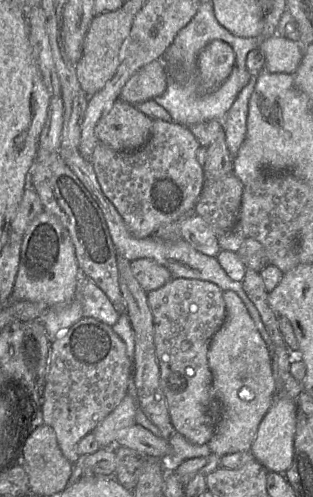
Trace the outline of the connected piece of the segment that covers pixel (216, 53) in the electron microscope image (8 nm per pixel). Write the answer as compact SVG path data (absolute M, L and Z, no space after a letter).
M214 40L198 57L198 87L207 94L217 89L230 75L236 62L236 55L228 43Z

